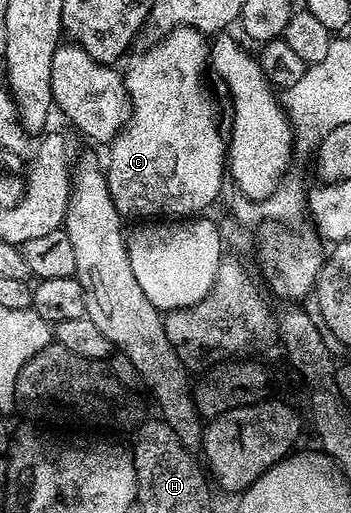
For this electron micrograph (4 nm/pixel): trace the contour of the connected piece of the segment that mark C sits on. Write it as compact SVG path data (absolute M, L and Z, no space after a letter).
M180 25L176 29L170 30L169 33L165 34L161 39L162 41L158 41L155 43L151 49L146 49L142 54L139 55L138 58L135 59L134 62L131 63L127 69L124 69L124 80L126 83L126 94L130 97L130 120L127 124L123 125L122 130L118 132L118 134L114 137L113 141L110 142L108 146L108 152L110 152L110 166L107 164L105 166L104 172L106 175L106 182L108 183L108 187L110 188L110 194L112 195L112 199L114 200L114 205L117 207L119 214L127 215L126 213L131 213L132 216L138 217L142 216L142 219L189 219L195 215L201 214L203 211L206 211L206 208L209 207L210 204L213 203L214 200L218 197L218 192L222 189L222 177L227 176L228 173L228 141L224 136L223 130L222 133L218 130L218 113L214 110L214 105L212 102L206 98L206 93L202 90L202 68L205 70L208 65L208 37L207 34L202 33L199 29L192 29L189 25Z

